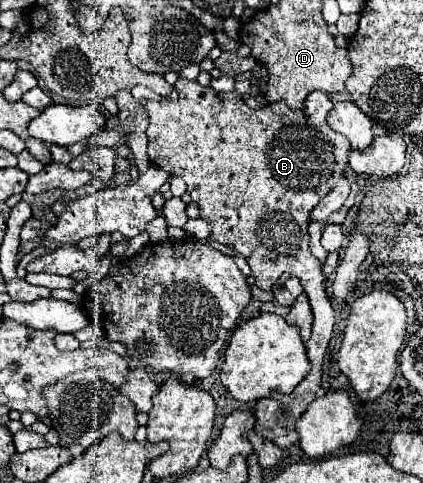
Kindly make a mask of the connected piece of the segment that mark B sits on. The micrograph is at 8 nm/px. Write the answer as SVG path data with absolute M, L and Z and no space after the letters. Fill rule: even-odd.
M179 78L175 82L175 90L179 94L177 100L143 100L145 110L149 112L149 128L147 128L147 154L151 164L163 168L167 174L185 180L187 192L191 194L193 202L201 210L201 218L211 226L211 242L221 242L241 254L253 276L255 284L263 290L271 290L279 274L287 272L301 280L305 294L313 308L313 332L307 346L307 356L311 360L311 372L307 378L291 394L277 394L273 392L267 398L257 400L253 414L255 414L255 432L279 448L289 448L299 442L295 424L307 410L307 406L317 398L317 390L321 388L321 364L327 350L327 344L333 334L335 312L325 294L325 276L321 270L319 260L309 252L309 214L319 204L319 200L345 176L347 172L347 156L351 152L351 144L345 136L333 132L327 126L327 112L333 108L333 102L323 92L311 92L305 98L301 110L287 108L285 102L265 104L257 112L251 110L243 100L239 102L221 102L209 86L201 86L199 82Z

